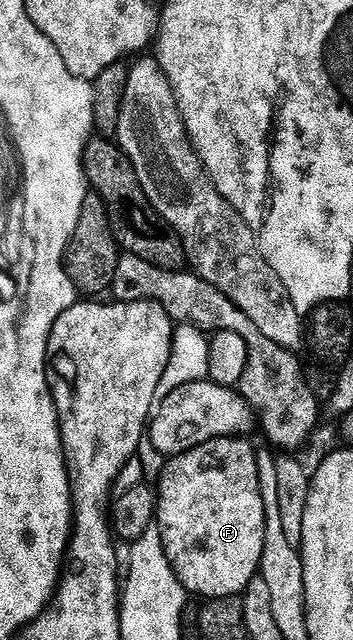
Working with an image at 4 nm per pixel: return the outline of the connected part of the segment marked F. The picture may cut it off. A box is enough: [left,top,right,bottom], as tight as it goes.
[155,436,264,601]

